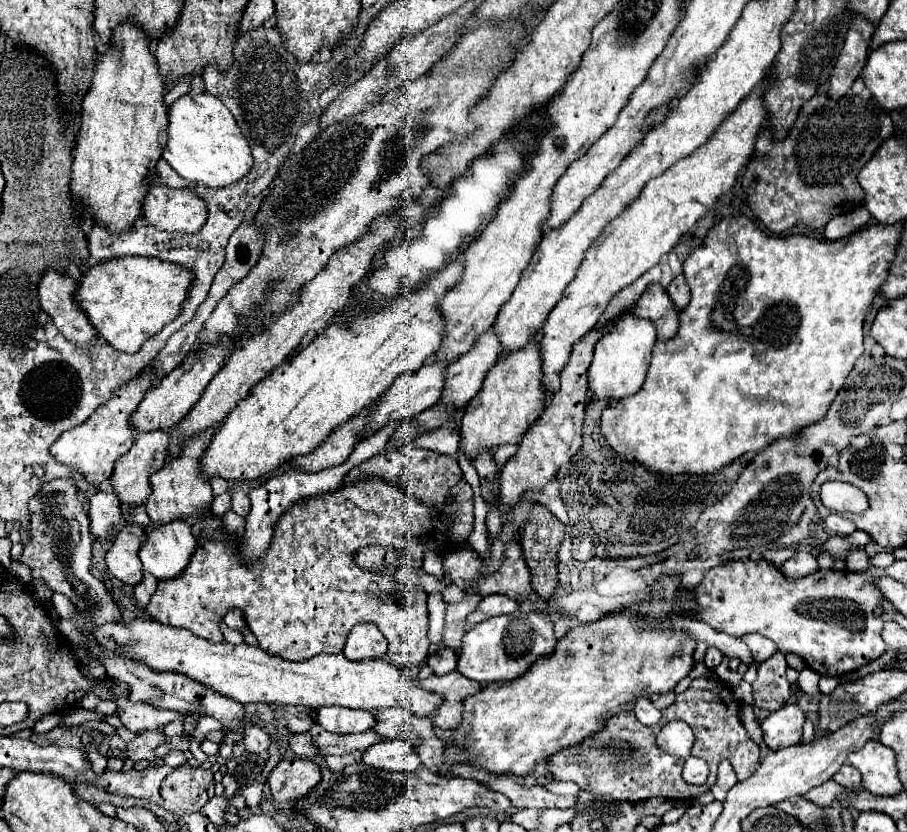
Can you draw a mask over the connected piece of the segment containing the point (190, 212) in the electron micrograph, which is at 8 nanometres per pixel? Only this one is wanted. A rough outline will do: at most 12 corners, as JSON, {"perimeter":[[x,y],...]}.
{"perimeter":[[151,186],[143,216],[157,230],[195,234],[207,206],[191,188]]}

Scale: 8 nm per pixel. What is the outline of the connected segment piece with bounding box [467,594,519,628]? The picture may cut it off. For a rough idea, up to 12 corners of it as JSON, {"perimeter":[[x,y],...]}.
{"perimeter":[[491,594],[467,616],[467,626],[475,626],[493,616],[519,610],[519,602]]}

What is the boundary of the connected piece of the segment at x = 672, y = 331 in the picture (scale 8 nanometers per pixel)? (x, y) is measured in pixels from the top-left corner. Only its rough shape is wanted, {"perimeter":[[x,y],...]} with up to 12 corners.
{"perimeter":[[649,284],[633,314],[653,320],[657,338],[677,334],[679,310],[661,284]]}

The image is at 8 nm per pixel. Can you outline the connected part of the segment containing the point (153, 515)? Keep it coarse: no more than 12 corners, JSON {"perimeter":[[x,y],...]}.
{"perimeter":[[217,428],[183,444],[151,476],[153,526],[211,510],[199,458]]}

